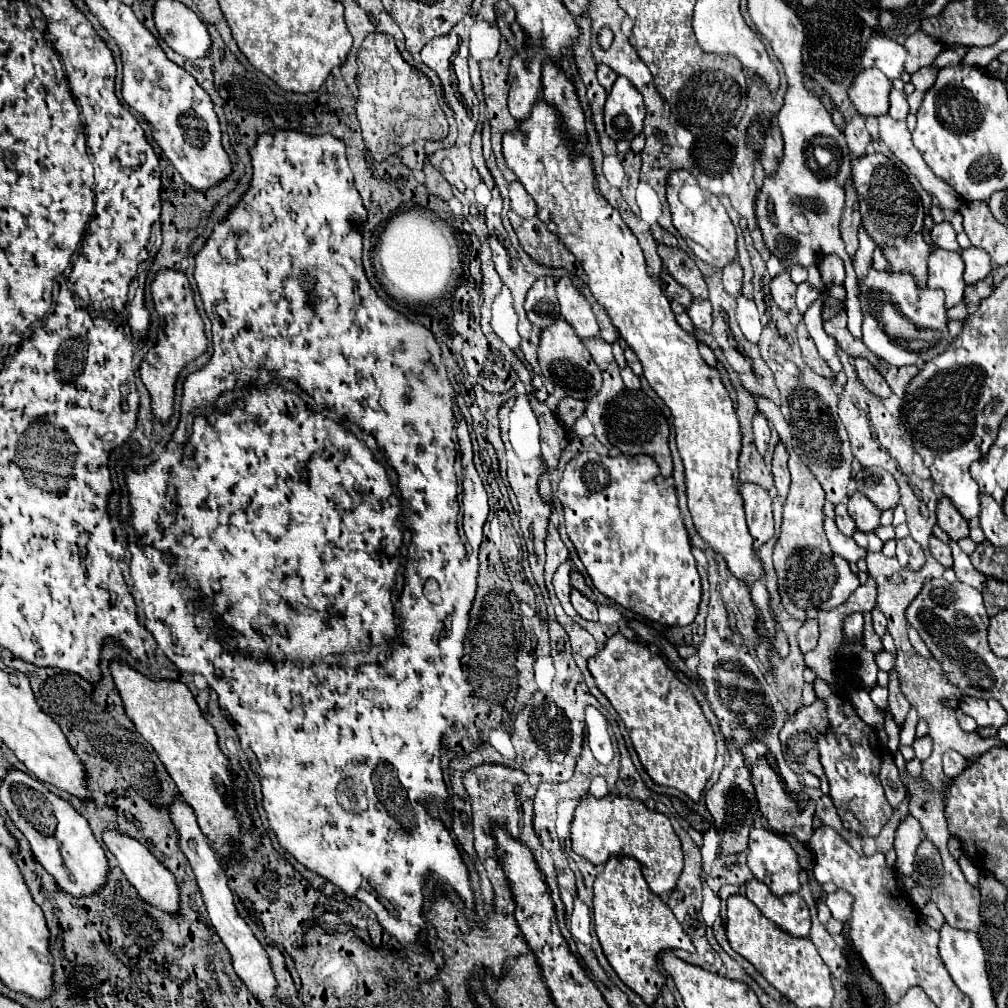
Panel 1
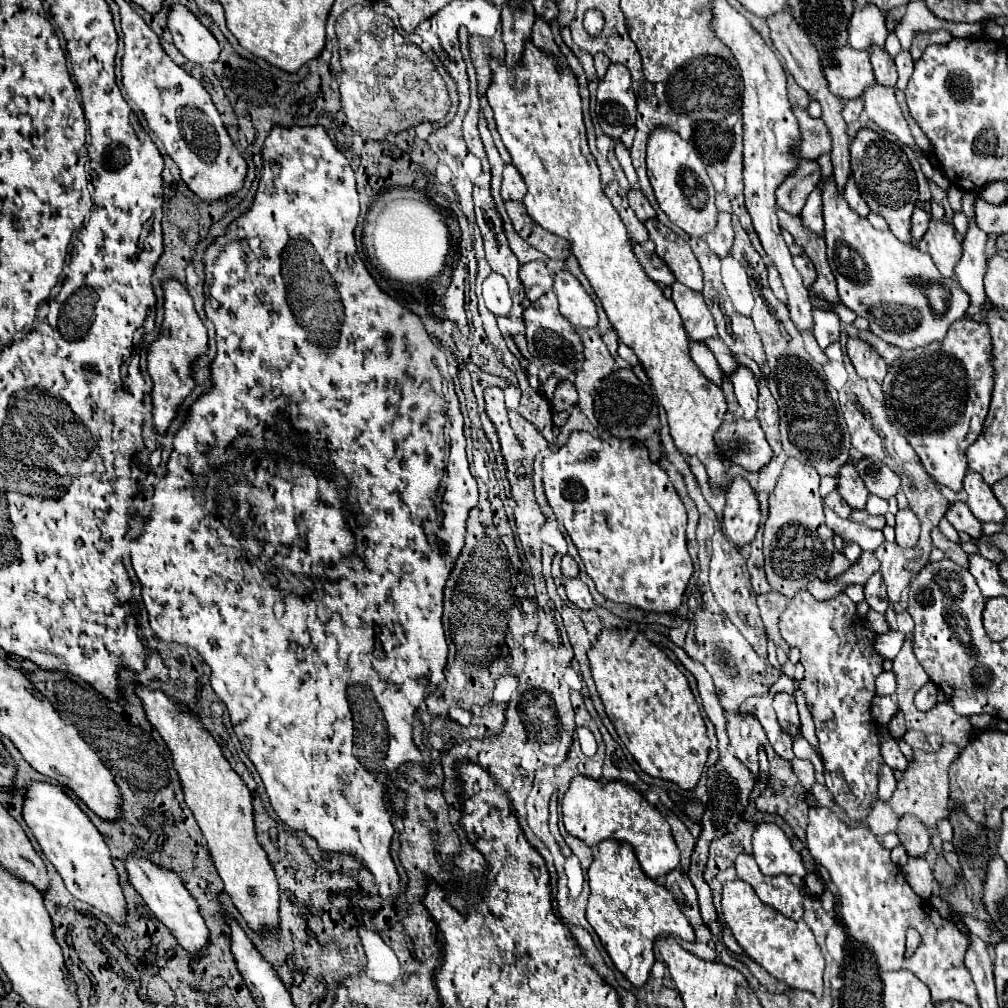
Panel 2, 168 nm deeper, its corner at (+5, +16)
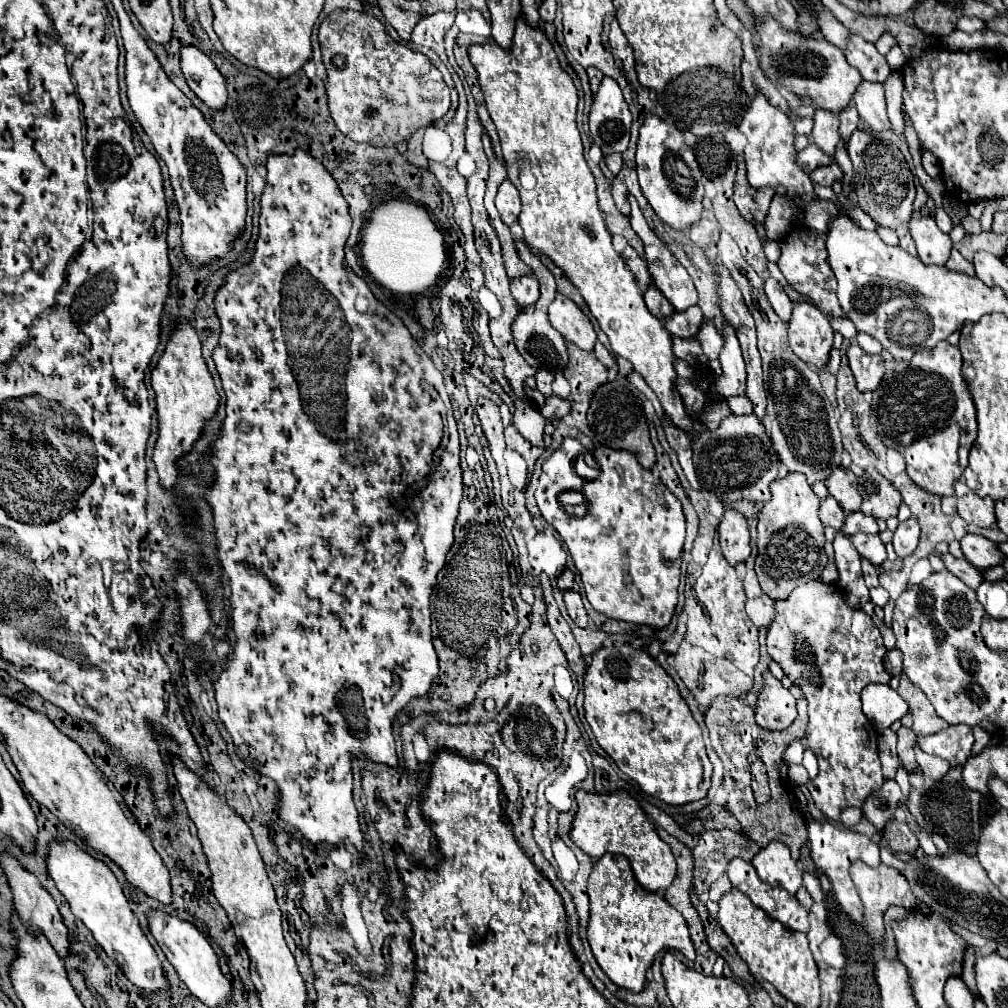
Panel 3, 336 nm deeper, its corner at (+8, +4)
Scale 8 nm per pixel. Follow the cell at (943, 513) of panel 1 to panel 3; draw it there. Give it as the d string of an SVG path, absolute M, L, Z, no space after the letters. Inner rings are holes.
M967 534L961 538L961 548L965 552L965 558L979 570L993 568L1005 560L1005 554L999 550L999 546L983 536Z

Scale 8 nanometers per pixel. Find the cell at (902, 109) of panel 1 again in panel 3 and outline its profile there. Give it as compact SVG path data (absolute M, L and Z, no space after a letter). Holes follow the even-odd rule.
M851 34L847 38L847 46L843 50L845 60L855 66L863 80L867 82L885 82L891 74L891 68L885 62L885 56L877 52L877 48L871 42L865 42L861 36Z

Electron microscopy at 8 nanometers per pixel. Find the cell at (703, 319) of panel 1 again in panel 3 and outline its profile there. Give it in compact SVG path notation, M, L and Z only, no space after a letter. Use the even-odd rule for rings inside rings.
M693 306L685 312L675 312L669 318L663 318L663 328L671 334L671 336L679 336L679 338L693 338L699 328L701 328L701 320L703 314L699 310L699 306Z

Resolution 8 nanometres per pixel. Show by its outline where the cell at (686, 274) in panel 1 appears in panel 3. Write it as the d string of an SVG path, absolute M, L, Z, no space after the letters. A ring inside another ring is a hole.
M629 196L629 202L631 202L631 214L629 214L629 222L631 222L631 228L641 236L643 244L645 244L645 254L647 254L647 268L649 268L649 274L653 276L653 284L665 294L665 298L673 304L675 312L683 312L691 306L697 304L697 290L695 290L695 284L691 280L691 276L687 274L687 270L677 262L677 258L669 252L669 248L655 236L655 232L647 226L647 220L643 218L643 212L639 210L637 206L637 200L633 196Z

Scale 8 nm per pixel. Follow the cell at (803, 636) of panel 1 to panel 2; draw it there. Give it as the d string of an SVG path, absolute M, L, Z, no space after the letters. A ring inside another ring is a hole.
M808 590L798 592L788 608L780 616L780 634L790 646L800 648L800 662L806 670L804 680L800 680L800 690L804 692L806 704L814 716L816 736L820 740L820 756L824 760L826 786L834 802L846 810L852 820L864 822L874 804L878 802L878 766L882 764L878 724L870 716L870 700L874 696L874 680L882 672L882 656L872 648L874 632L868 630L860 620L856 620L856 604L846 596L832 598L828 602L818 602Z

